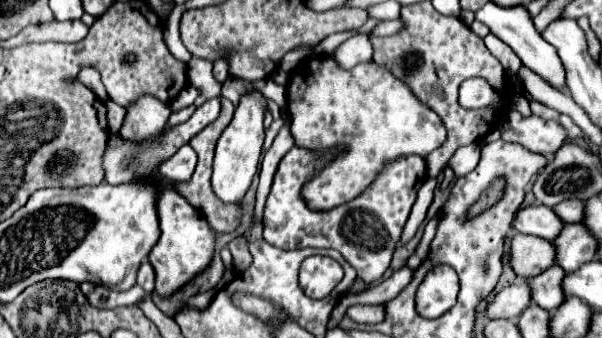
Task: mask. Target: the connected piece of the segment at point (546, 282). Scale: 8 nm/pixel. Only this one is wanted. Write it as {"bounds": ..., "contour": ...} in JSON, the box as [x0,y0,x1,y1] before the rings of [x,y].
{"bounds":[527,266,567,310],"contour":[[[551,266],[543,274],[539,274],[535,278],[527,278],[527,282],[531,286],[533,302],[539,304],[541,308],[547,308],[547,310],[559,308],[559,304],[563,304],[563,298],[565,298],[563,286],[561,286],[563,276],[567,276],[567,272],[563,272],[563,268]]]}

